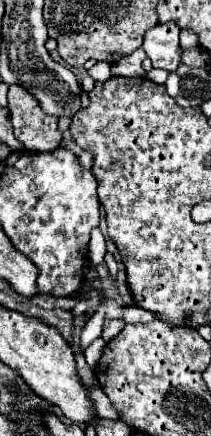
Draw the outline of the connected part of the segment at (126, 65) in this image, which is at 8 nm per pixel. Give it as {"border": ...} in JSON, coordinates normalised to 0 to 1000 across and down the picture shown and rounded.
{"border":[[[673,108],[616,126],[597,126],[578,140],[531,149],[531,172],[569,172],[569,177],[654,177],[654,172],[692,172],[692,163],[673,158],[673,140],[682,140],[692,122],[673,117]]]}

